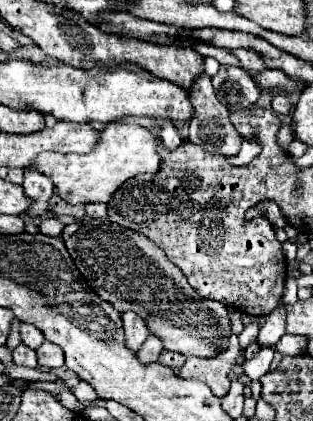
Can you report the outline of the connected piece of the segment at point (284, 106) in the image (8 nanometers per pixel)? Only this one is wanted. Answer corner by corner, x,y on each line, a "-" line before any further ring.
274,94
272,98
272,108
276,114
288,114
290,112
290,98
284,96
284,94

